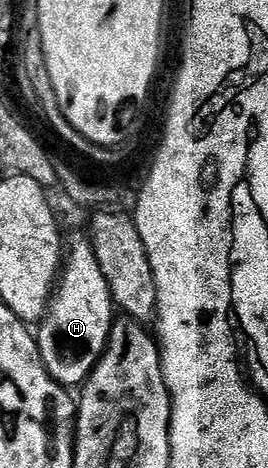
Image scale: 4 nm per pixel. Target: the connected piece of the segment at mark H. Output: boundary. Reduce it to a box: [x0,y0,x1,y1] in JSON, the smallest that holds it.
[35,241,114,389]

